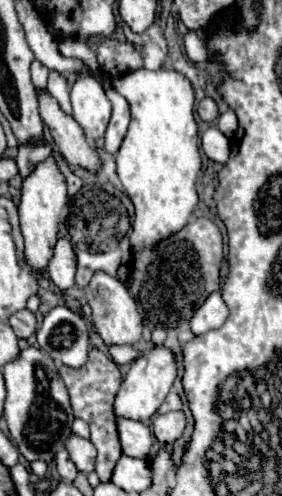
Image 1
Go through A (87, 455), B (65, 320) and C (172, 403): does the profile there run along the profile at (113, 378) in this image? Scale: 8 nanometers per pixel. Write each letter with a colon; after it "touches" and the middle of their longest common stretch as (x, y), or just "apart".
A: touches (96, 452)
B: touches (76, 367)
C: apart

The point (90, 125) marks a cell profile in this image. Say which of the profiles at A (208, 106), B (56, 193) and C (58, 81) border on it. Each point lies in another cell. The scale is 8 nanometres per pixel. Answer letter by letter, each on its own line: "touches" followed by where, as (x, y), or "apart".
A: apart
B: apart
C: touches (70, 99)

